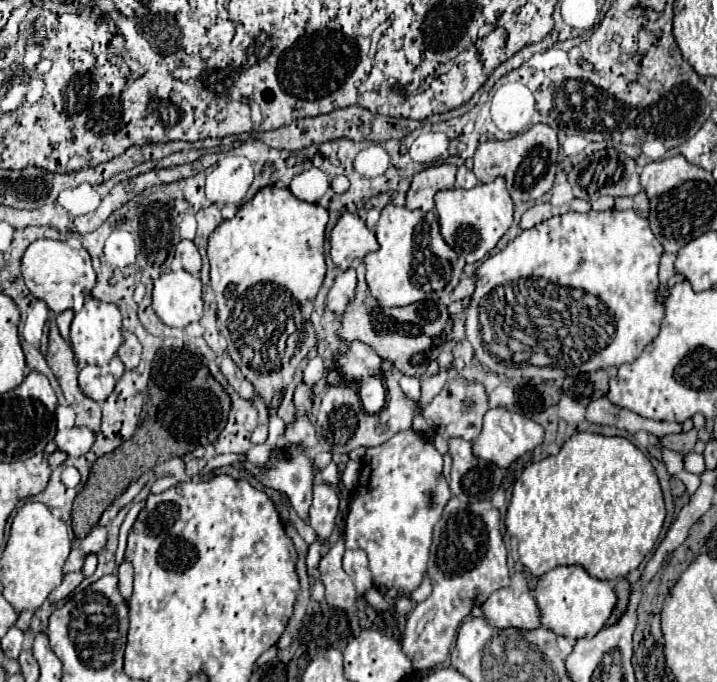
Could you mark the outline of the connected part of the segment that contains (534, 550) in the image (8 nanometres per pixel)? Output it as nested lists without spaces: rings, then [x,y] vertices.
[[[576,433],[558,455],[530,463],[516,479],[506,513],[506,531],[518,539],[520,565],[536,579],[562,565],[580,565],[594,579],[612,581],[634,571],[654,549],[664,517],[666,509],[654,467],[634,443],[624,437]]]

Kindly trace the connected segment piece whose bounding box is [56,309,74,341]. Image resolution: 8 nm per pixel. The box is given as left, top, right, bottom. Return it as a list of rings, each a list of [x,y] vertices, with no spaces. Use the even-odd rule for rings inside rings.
[[[64,311],[64,313],[60,313],[58,317],[56,317],[56,323],[58,323],[58,329],[60,329],[60,335],[64,337],[64,341],[70,341],[70,337],[68,337],[68,331],[70,331],[70,323],[72,323],[72,315],[74,315],[74,311]]]

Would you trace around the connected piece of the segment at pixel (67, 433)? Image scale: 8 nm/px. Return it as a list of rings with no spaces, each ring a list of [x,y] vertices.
[[[72,427],[72,429],[62,429],[56,433],[56,445],[60,451],[68,453],[70,457],[80,457],[90,451],[90,447],[96,441],[96,433],[90,431],[88,427]]]

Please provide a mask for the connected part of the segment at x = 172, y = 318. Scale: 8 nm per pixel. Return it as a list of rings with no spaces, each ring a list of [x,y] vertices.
[[[170,271],[156,279],[154,311],[168,327],[186,327],[202,317],[202,283],[200,273]]]

